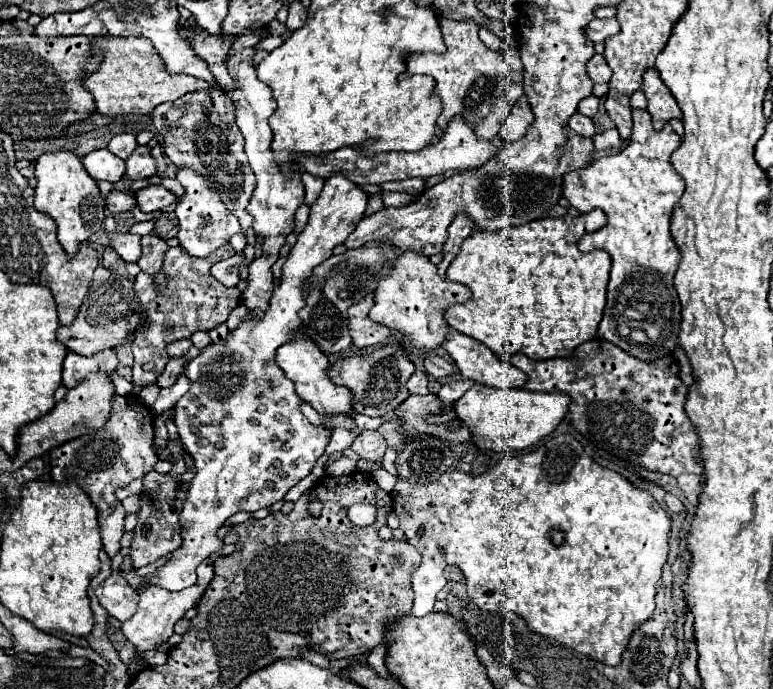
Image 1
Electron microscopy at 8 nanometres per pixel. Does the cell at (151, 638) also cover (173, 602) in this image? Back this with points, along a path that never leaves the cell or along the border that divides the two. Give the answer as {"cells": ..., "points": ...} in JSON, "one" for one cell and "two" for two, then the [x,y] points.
{"cells":"one","points":[[162,621]]}

